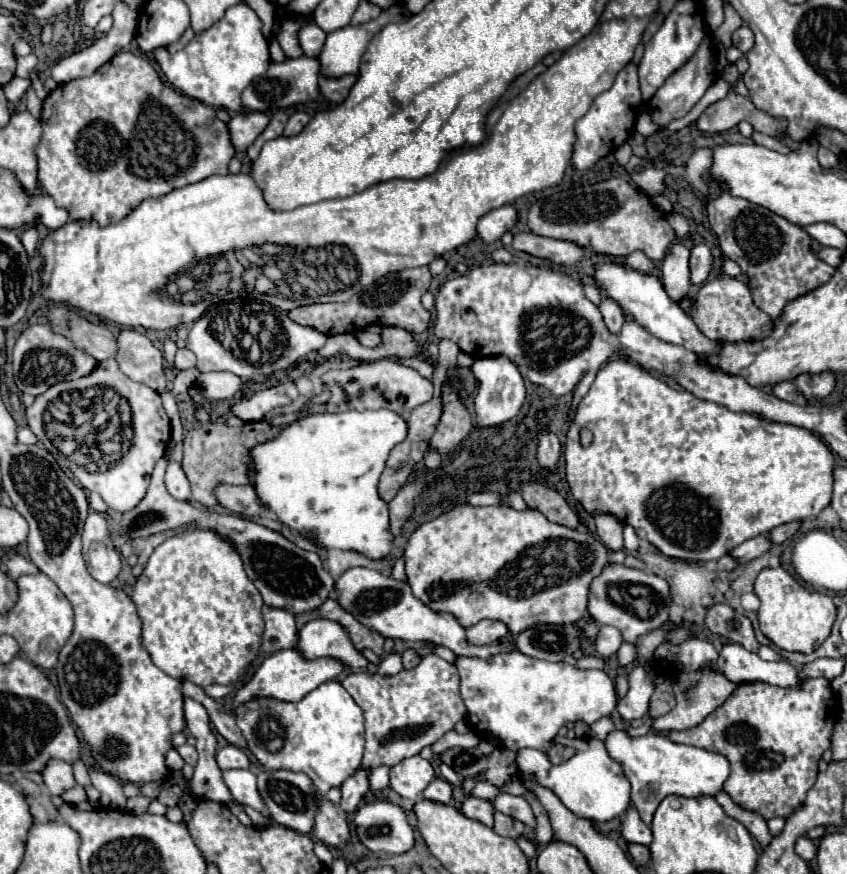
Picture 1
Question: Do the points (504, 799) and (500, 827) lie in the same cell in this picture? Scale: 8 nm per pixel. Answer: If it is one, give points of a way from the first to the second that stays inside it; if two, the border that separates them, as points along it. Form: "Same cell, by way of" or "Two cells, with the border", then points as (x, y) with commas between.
Two cells, with the border (494, 810), (517, 819), (517, 821), (526, 825), (527, 831)

